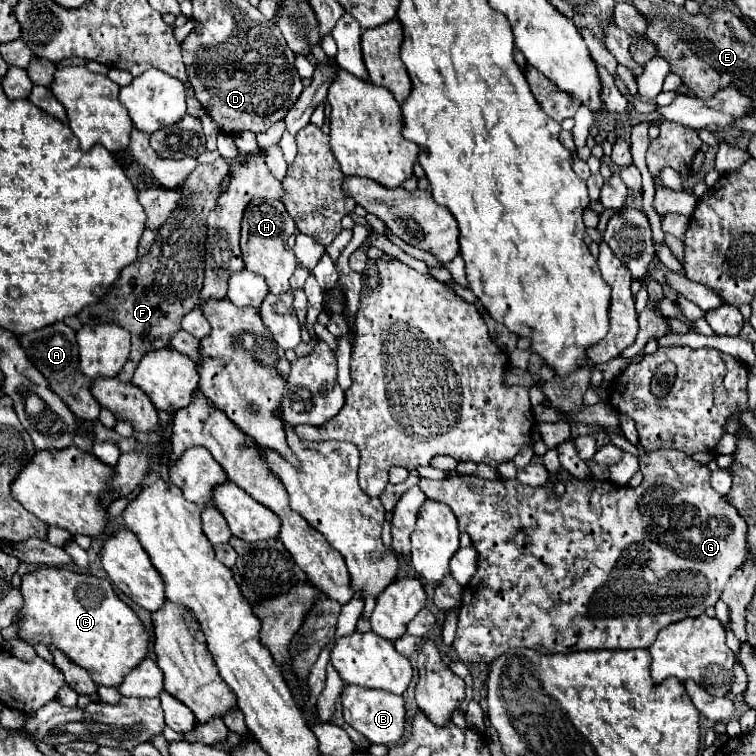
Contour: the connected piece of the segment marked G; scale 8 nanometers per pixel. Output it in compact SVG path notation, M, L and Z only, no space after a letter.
M658 449L652 453L646 453L640 457L640 471L644 475L644 481L638 487L618 487L610 481L600 479L584 479L576 481L566 471L560 473L560 477L566 483L564 495L552 493L552 481L544 487L528 487L522 485L516 479L496 479L486 481L472 475L454 475L446 477L442 481L432 479L420 479L418 487L426 493L428 499L446 503L452 513L458 519L460 531L466 531L472 539L474 549L478 551L478 571L470 579L470 583L464 587L462 595L462 607L458 613L458 629L456 639L452 643L454 651L458 653L460 661L470 663L492 663L492 659L498 659L508 649L534 649L544 655L552 653L572 653L572 651L590 651L590 649L648 649L658 631L664 629L670 623L678 623L686 617L698 617L706 611L706 607L714 605L722 589L726 587L732 573L748 559L748 525L744 523L744 517L738 513L736 507L728 503L724 495L718 495L710 485L710 469L692 457L684 455L684 451L676 449Z

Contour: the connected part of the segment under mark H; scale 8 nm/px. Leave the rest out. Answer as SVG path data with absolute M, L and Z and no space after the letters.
M252 199L244 211L242 219L242 233L240 233L240 247L244 265L248 271L262 275L270 287L270 293L280 295L290 289L288 279L298 267L298 261L294 257L294 251L288 251L288 237L296 231L296 225L292 217L288 215L282 201L274 199Z

